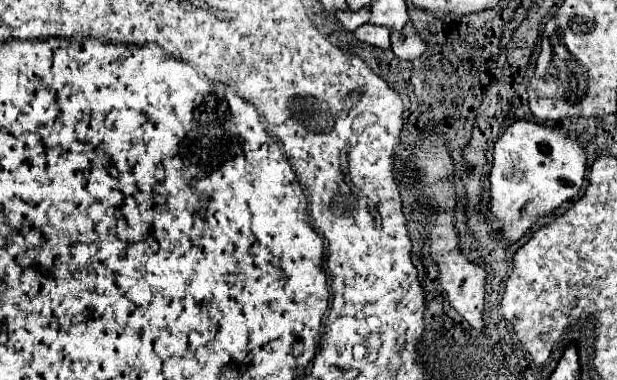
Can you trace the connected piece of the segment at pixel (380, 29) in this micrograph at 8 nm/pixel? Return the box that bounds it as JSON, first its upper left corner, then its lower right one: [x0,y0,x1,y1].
[353,24,391,50]

